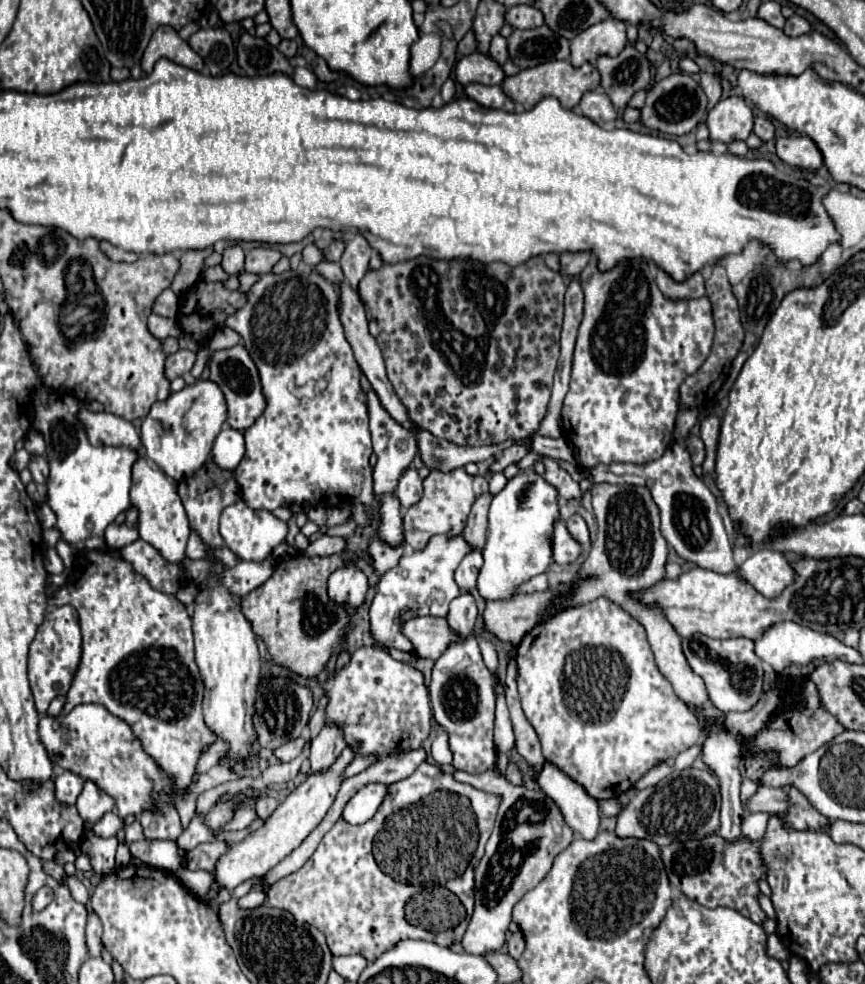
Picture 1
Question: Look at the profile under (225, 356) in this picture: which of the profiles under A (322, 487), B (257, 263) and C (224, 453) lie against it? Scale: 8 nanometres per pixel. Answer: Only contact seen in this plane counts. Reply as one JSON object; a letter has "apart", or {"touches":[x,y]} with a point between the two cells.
{"A":{"touches":[260,383]},"B":"apart","C":{"touches":[234,428]}}

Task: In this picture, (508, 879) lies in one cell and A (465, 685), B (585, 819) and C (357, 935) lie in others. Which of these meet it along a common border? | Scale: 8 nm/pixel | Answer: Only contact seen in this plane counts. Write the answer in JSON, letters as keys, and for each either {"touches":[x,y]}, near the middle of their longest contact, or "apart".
{"A":{"touches":[473,773]},"B":{"touches":[560,811]},"C":{"touches":[484,846]}}

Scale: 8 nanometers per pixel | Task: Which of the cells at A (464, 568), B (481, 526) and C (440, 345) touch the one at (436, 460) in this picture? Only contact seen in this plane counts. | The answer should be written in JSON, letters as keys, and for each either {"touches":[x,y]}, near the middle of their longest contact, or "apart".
{"A":"apart","B":"apart","C":{"touches":[464,444]}}

